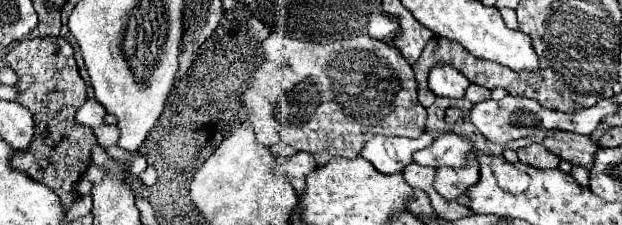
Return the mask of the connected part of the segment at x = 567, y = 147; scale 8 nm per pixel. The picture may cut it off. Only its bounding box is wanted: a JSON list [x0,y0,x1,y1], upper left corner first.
[543,131,599,169]

